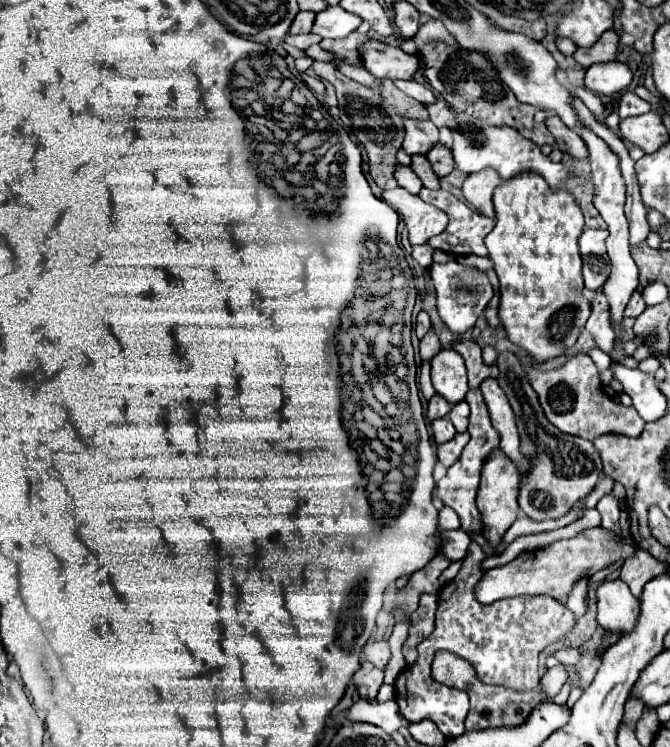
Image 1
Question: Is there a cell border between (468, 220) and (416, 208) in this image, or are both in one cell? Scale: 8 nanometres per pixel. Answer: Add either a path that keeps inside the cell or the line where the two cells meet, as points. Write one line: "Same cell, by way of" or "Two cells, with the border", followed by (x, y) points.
Two cells, with the border (418, 194), (426, 203), (444, 211), (449, 219), (446, 230), (442, 231), (441, 235), (432, 237), (427, 243)

